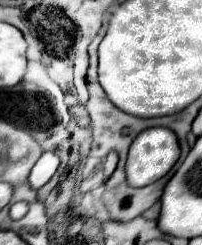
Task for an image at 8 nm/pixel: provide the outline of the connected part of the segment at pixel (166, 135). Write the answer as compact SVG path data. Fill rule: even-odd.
M151 127L137 135L127 157L127 183L145 187L171 171L179 159L177 135L167 127Z

